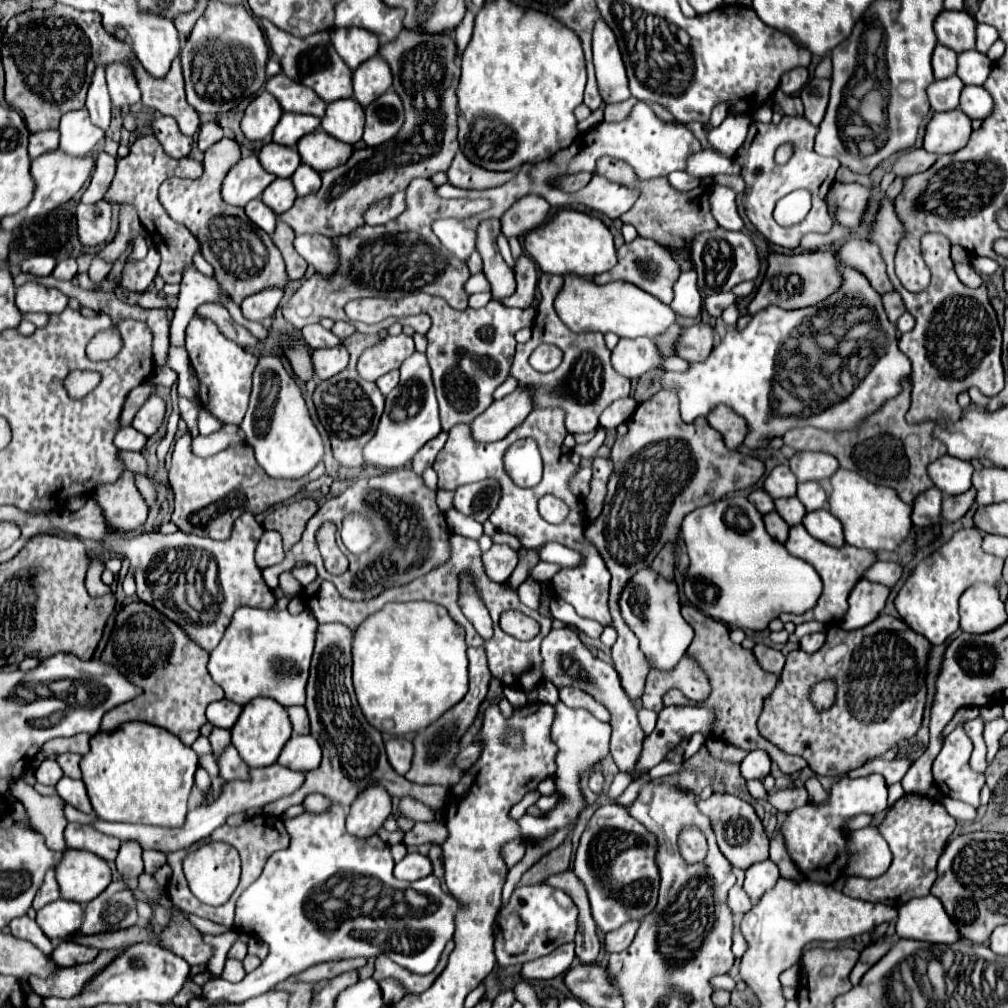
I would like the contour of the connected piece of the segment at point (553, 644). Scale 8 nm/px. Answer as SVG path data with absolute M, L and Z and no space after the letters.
M552 628L550 634L542 640L540 646L540 654L542 654L542 674L544 680L554 682L558 688L560 686L574 686L580 688L588 694L592 694L598 702L604 702L604 706L608 706L610 714L612 714L612 740L610 740L610 754L614 758L614 762L618 764L620 772L634 772L636 768L636 760L642 752L642 740L644 740L644 732L638 724L636 718L636 710L632 710L630 698L624 692L624 688L620 686L620 676L616 672L616 668L608 662L602 662L600 658L592 656L592 652L580 642L578 634L574 634L568 628Z

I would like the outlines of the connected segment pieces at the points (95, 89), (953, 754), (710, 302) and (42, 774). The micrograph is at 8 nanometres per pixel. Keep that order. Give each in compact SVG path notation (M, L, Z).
M98 66L94 70L94 78L88 90L88 100L86 100L86 108L90 114L90 120L94 126L108 130L110 126L110 96L108 96L108 88L106 88L106 80L104 80L104 68Z
M958 724L944 740L940 754L932 765L934 784L942 796L954 796L968 802L974 808L980 806L980 788L984 786L984 774L970 766L972 742Z
M726 292L726 294L714 294L714 296L708 296L706 300L704 300L704 310L710 314L710 316L714 316L714 318L718 318L720 314L722 314L722 310L726 308L726 306L730 306L732 302L736 300L736 296L732 294L732 292Z
M46 758L46 760L40 764L40 768L36 770L36 780L38 780L40 784L50 784L50 786L54 786L62 776L64 776L64 772L62 772L62 768L58 766L58 762L56 762L54 758Z

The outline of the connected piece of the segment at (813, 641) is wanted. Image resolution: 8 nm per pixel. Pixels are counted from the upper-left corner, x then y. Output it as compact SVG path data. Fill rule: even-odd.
M816 632L816 634L804 636L804 638L800 640L800 648L802 648L804 652L808 652L808 654L814 654L814 652L818 652L818 650L822 648L824 640L826 640L826 634L824 634L824 632Z

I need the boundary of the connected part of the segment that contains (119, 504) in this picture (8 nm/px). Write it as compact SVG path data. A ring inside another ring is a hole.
M122 472L112 484L96 486L90 496L100 506L106 524L116 532L138 530L148 518L148 504L140 496L132 472Z

